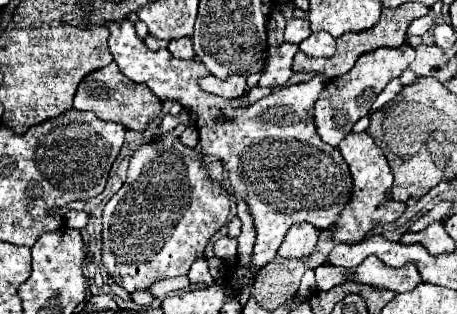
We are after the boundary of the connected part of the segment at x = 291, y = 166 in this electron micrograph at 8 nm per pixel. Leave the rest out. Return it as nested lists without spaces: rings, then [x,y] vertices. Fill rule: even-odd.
[[[127,18],[121,22],[109,22],[109,30],[109,52],[113,54],[121,72],[133,82],[147,84],[161,100],[177,100],[197,114],[201,152],[213,154],[225,164],[229,184],[233,186],[233,198],[243,198],[247,204],[251,204],[257,230],[253,264],[249,268],[239,268],[237,242],[233,238],[219,238],[215,242],[215,256],[229,260],[229,278],[237,280],[241,290],[247,288],[247,274],[251,268],[263,266],[265,260],[275,257],[283,236],[293,224],[309,222],[319,230],[333,226],[339,212],[349,202],[353,180],[341,152],[329,144],[323,144],[315,128],[313,106],[319,94],[327,88],[329,78],[325,74],[305,84],[275,90],[251,104],[247,110],[235,110],[229,106],[229,100],[243,94],[245,84],[241,76],[219,80],[209,74],[199,60],[177,60],[167,50],[149,50]]]

